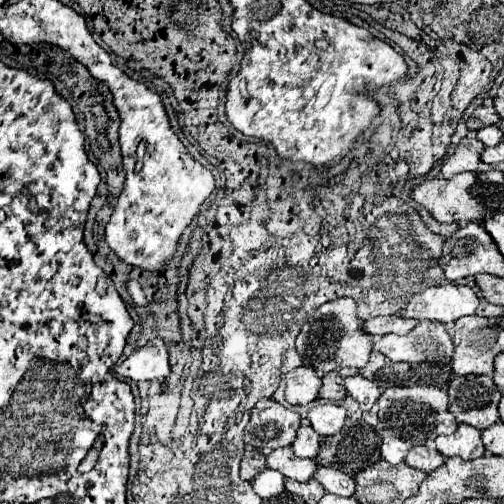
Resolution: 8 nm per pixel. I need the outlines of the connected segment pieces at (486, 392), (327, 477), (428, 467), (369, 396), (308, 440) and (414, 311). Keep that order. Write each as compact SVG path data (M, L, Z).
M456 376L450 382L450 386L446 388L446 392L450 398L448 410L454 414L454 418L458 422L464 422L464 424L470 424L478 430L484 430L484 428L488 428L500 420L498 402L500 402L502 394L490 376Z
M326 466L316 468L314 480L318 480L328 494L336 494L336 496L352 496L356 488L354 480L348 474L336 468L326 468Z
M412 446L404 458L404 464L408 464L410 468L416 468L416 470L422 470L426 474L436 470L442 462L444 462L444 458L434 448L426 448L426 446Z
M356 374L356 376L348 376L342 380L342 386L348 390L348 394L360 404L362 410L370 410L374 406L374 402L380 398L380 388L372 382L366 380L364 376Z
M302 424L296 430L296 438L292 442L292 450L298 458L316 458L320 446L320 436L312 430L310 424Z
M448 284L432 286L412 296L400 316L414 320L440 320L442 324L450 324L462 316L474 314L476 308L478 296L472 292L472 288Z

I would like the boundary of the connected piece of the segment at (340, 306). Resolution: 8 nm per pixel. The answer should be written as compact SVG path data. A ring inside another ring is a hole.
M336 298L314 310L296 338L296 350L302 356L304 364L308 366L310 358L312 368L320 374L326 374L342 366L364 368L372 352L372 342L370 336L364 334L364 330L360 330L360 320L356 316L356 302L352 298Z

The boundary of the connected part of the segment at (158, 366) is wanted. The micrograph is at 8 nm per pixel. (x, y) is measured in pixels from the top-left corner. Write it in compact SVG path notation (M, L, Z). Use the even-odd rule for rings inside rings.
M160 338L150 340L146 346L132 352L122 364L116 364L114 372L132 382L142 382L142 380L162 382L170 374L166 344Z

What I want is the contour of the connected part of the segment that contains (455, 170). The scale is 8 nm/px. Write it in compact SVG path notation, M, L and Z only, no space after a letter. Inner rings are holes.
M462 138L454 154L448 160L444 160L442 176L452 178L454 174L460 174L460 172L476 172L482 150L484 150L484 144L476 142L476 138Z

